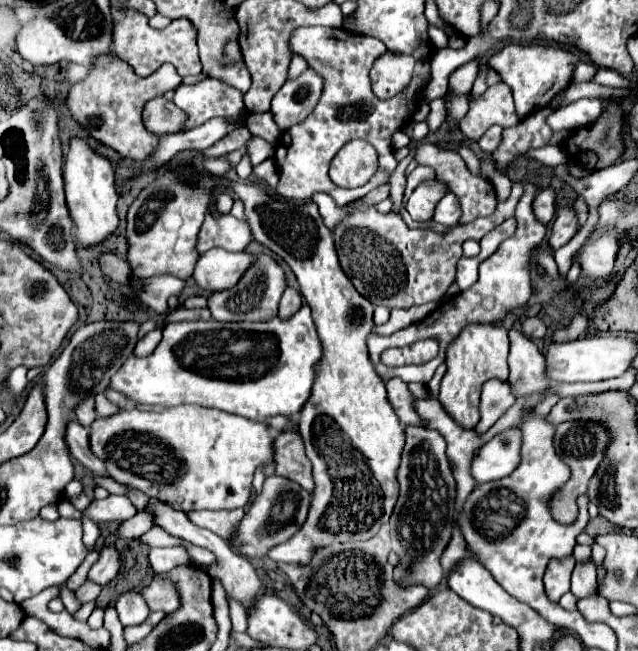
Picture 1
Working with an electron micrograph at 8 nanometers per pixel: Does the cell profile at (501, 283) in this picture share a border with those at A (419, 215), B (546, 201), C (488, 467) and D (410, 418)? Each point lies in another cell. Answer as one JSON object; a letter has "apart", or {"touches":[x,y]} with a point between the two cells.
{"A":"apart","B":{"touches":[533,211]},"C":"apart","D":{"touches":[399,378]}}

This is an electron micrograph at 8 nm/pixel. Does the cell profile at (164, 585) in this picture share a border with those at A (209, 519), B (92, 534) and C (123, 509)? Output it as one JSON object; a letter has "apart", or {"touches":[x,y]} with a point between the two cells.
{"A":"apart","B":"apart","C":"apart"}

